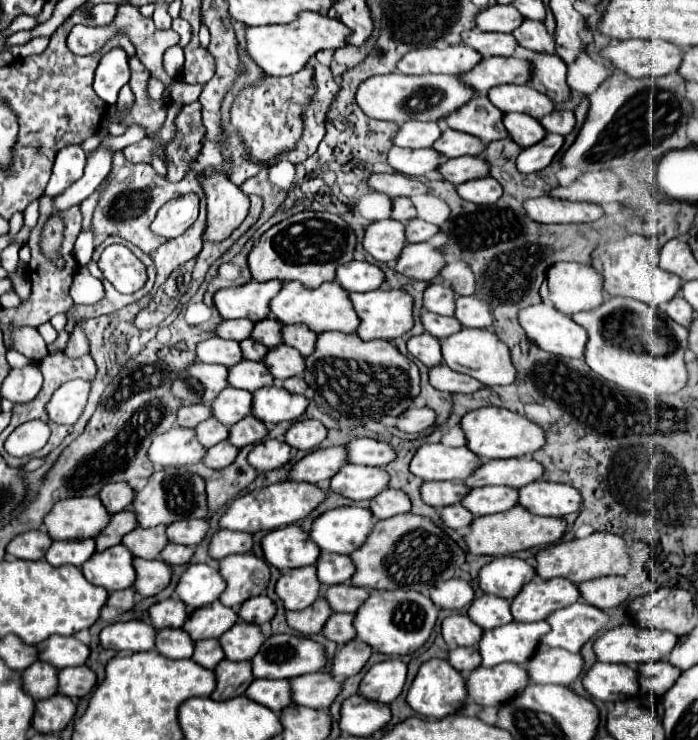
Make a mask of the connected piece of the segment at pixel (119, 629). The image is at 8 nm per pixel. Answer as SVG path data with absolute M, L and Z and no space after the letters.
M117 622L109 624L99 634L101 646L115 652L143 652L155 648L155 628L139 622Z

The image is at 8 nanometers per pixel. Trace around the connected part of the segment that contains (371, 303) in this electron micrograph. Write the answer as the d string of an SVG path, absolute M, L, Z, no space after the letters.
M377 288L371 292L351 292L349 294L353 308L361 320L359 328L357 328L357 336L361 340L375 340L375 338L383 338L383 340L391 340L397 338L405 332L411 330L413 326L413 298L405 292L405 290L393 290L393 288Z

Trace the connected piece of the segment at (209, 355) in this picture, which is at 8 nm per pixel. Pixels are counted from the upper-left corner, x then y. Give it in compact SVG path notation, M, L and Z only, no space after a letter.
M219 336L207 338L197 344L197 360L199 362L211 362L211 364L221 364L221 366L235 366L241 362L241 348L239 342L235 340L223 340Z

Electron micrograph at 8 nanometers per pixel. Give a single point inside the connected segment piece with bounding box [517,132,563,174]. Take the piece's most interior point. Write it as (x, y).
(535, 158)

